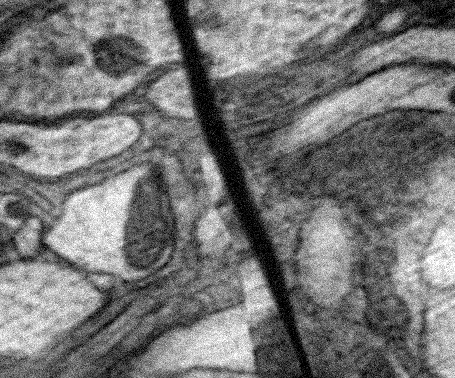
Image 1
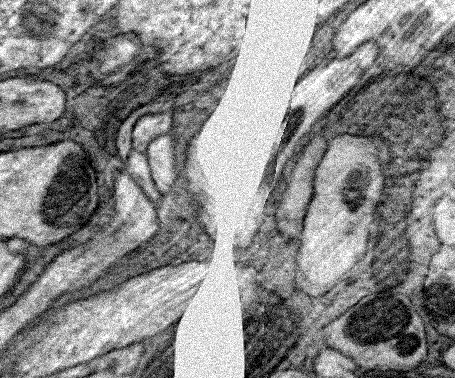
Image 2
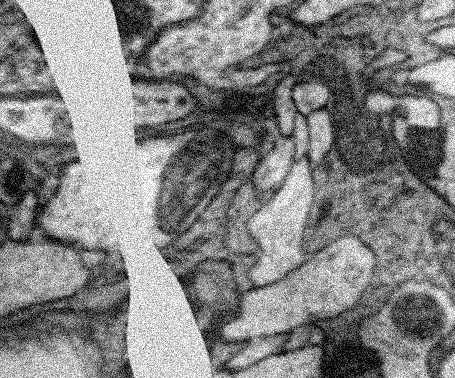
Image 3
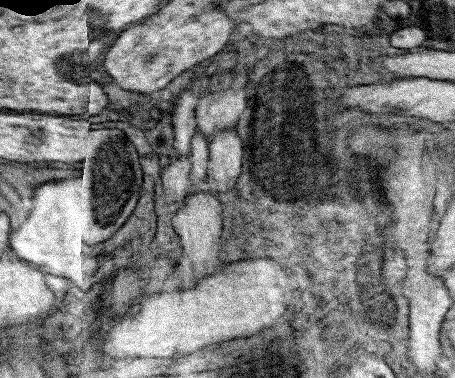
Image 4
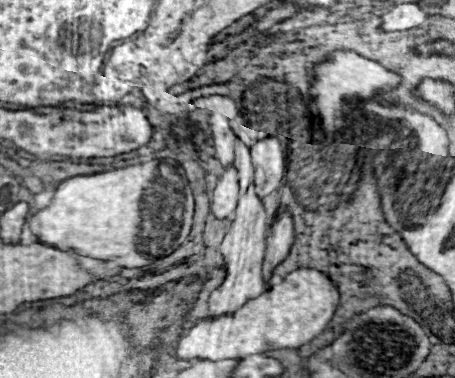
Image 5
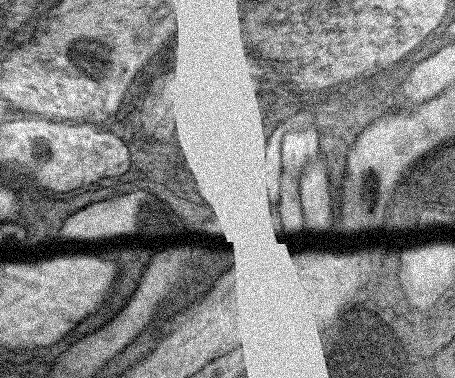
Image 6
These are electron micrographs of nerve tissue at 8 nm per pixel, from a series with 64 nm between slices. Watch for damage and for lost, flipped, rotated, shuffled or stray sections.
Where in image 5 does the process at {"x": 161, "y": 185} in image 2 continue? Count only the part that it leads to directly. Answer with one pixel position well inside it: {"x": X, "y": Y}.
{"x": 268, "y": 166}

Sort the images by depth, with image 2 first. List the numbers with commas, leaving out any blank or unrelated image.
2, 6, 1, 4, 3, 5

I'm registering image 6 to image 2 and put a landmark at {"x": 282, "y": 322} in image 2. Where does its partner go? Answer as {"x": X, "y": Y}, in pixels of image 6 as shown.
{"x": 383, "y": 350}

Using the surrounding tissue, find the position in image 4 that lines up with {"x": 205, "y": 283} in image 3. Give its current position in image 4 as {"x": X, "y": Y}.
{"x": 123, "y": 281}

